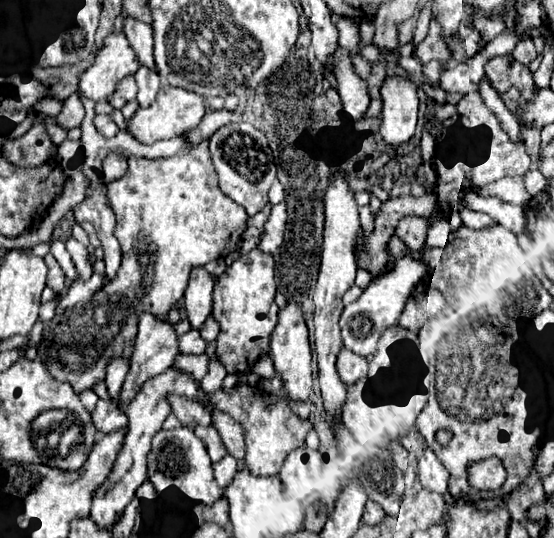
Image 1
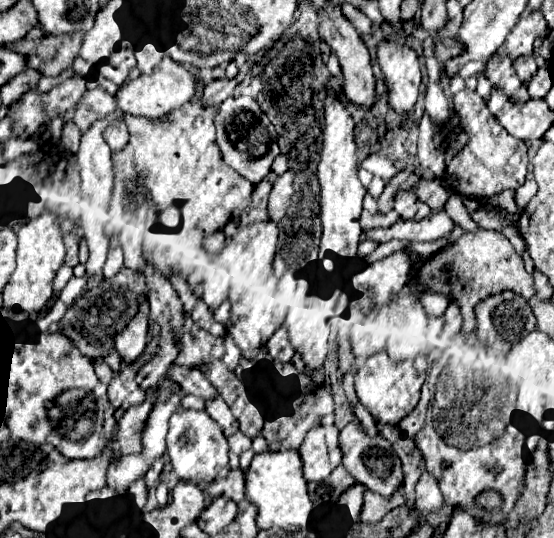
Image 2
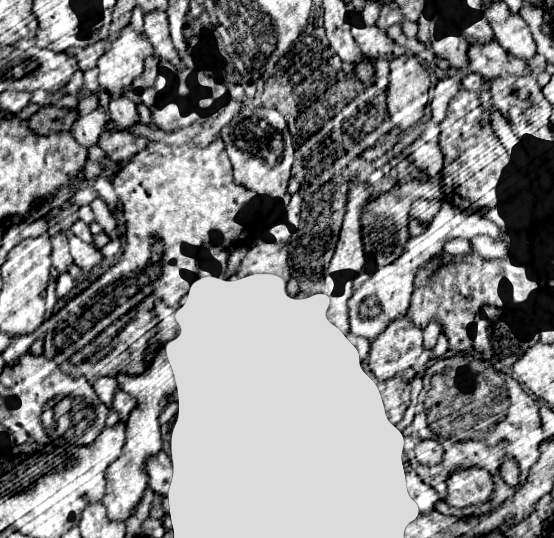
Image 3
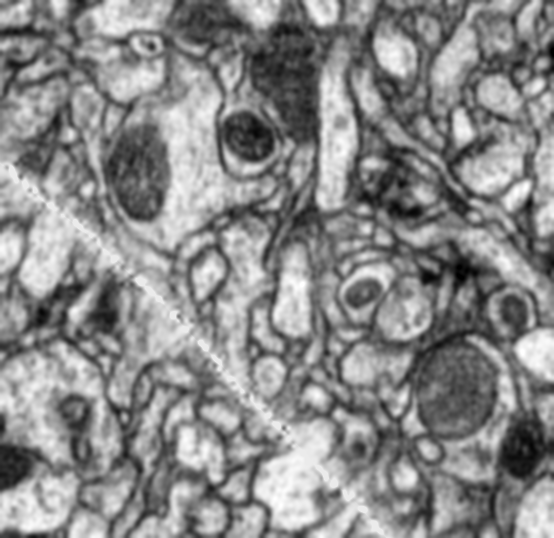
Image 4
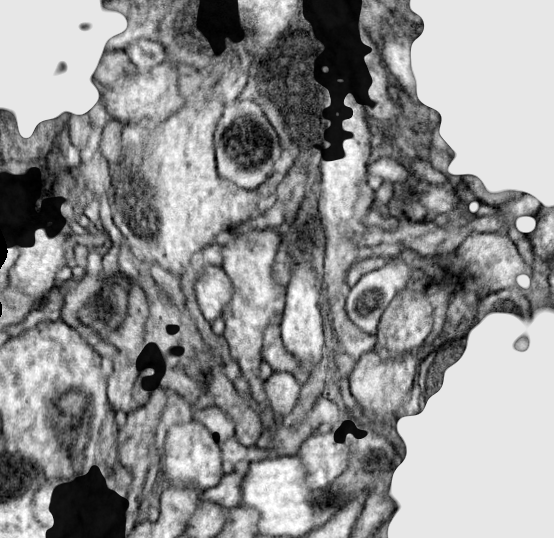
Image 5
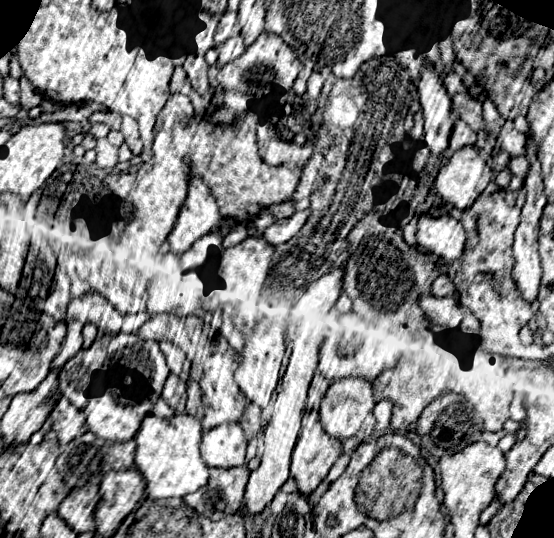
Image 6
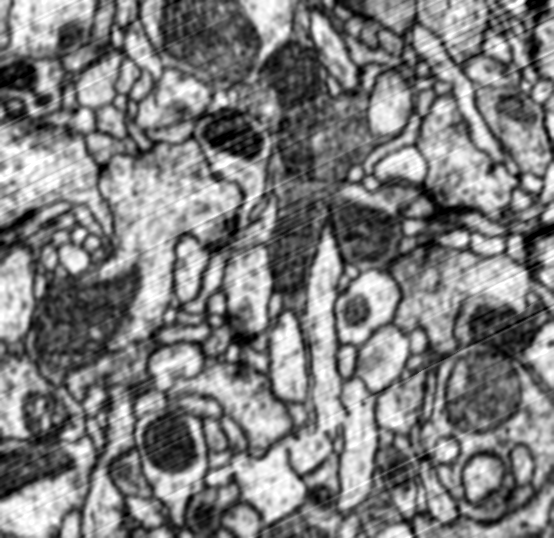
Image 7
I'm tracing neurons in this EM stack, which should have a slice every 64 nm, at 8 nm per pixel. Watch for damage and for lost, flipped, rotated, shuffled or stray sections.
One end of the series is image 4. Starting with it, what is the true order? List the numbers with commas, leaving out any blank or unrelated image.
4, 5, 2, 1, 3, 7, 6

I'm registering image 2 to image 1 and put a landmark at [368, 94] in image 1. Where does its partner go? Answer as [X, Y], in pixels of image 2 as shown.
[369, 67]

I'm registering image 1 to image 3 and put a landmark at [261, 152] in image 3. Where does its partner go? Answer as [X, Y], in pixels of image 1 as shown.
[244, 165]

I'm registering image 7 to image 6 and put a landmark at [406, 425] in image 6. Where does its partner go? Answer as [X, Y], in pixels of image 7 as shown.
[444, 348]

